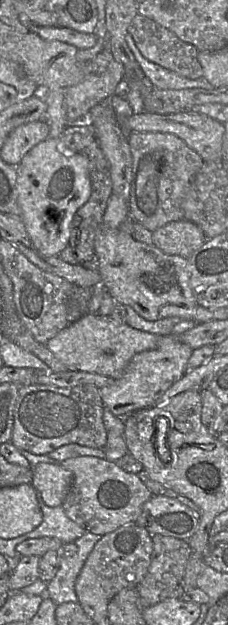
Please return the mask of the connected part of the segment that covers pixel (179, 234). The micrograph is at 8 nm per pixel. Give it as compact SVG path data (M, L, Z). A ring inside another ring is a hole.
M182 219L172 221L152 232L153 245L168 255L189 258L207 241L202 229Z

